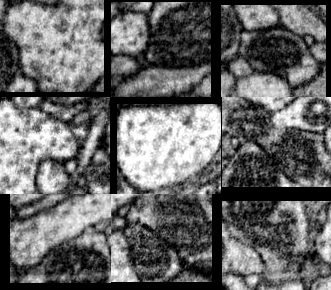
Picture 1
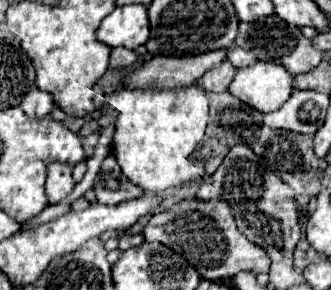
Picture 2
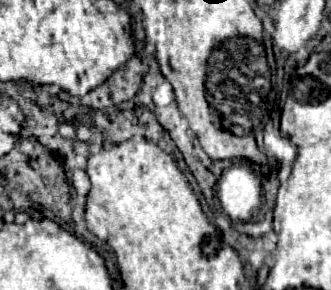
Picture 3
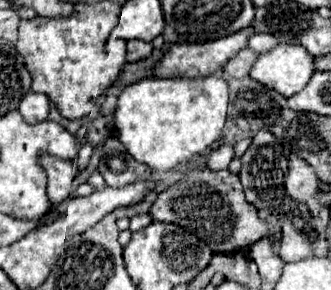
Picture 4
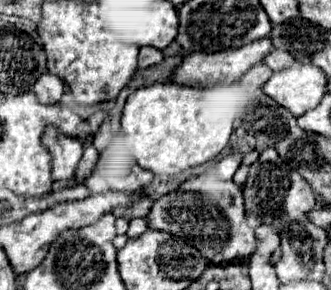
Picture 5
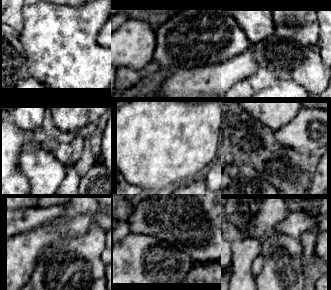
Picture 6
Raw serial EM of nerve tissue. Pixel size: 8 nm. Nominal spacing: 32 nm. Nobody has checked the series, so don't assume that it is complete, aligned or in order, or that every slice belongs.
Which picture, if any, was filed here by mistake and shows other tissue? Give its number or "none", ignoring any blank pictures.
3

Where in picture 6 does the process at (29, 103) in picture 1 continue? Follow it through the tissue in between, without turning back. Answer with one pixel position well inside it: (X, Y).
(29, 113)

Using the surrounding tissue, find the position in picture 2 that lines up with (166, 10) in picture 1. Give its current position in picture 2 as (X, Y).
(167, 1)

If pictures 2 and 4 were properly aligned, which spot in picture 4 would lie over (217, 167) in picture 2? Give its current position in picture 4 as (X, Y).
(241, 153)

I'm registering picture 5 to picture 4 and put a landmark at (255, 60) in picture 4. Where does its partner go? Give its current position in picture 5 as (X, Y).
(267, 75)

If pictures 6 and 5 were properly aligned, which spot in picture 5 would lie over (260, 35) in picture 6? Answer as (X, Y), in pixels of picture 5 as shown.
(282, 18)

